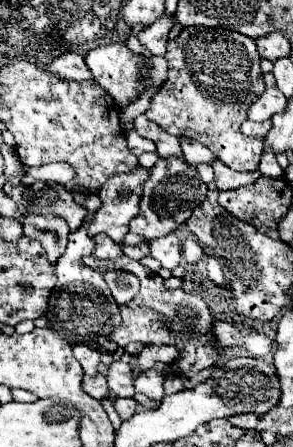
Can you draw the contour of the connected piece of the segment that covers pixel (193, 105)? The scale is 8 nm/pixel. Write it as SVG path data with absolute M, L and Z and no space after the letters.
M191 26L167 42L165 58L169 62L169 78L153 94L151 108L145 112L147 118L169 134L197 138L207 144L233 170L257 170L263 138L247 138L239 130L241 122L247 120L247 108L265 90L255 40L225 28Z

